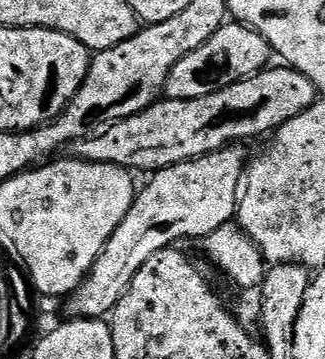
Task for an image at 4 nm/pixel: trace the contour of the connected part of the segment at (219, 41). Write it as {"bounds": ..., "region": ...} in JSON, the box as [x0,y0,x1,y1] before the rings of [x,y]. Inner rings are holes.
{"bounds":[164,22,275,100],"region":[[[226,22],[218,32],[211,34],[199,50],[191,50],[187,58],[175,62],[175,70],[165,83],[164,95],[171,100],[185,100],[187,98],[203,98],[215,90],[227,87],[237,80],[246,80],[256,72],[264,72],[270,67],[275,53],[269,47],[263,34],[240,22]]]}

